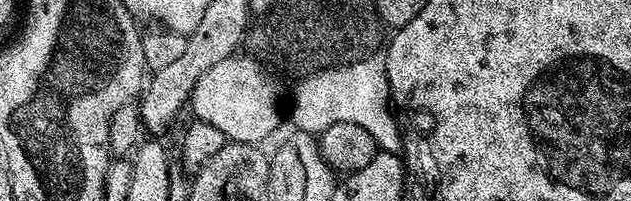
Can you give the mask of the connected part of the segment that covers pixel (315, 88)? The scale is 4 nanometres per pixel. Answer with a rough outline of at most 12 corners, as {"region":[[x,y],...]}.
{"region":[[380,53],[300,79],[293,122],[319,136],[359,124],[402,153]]}

